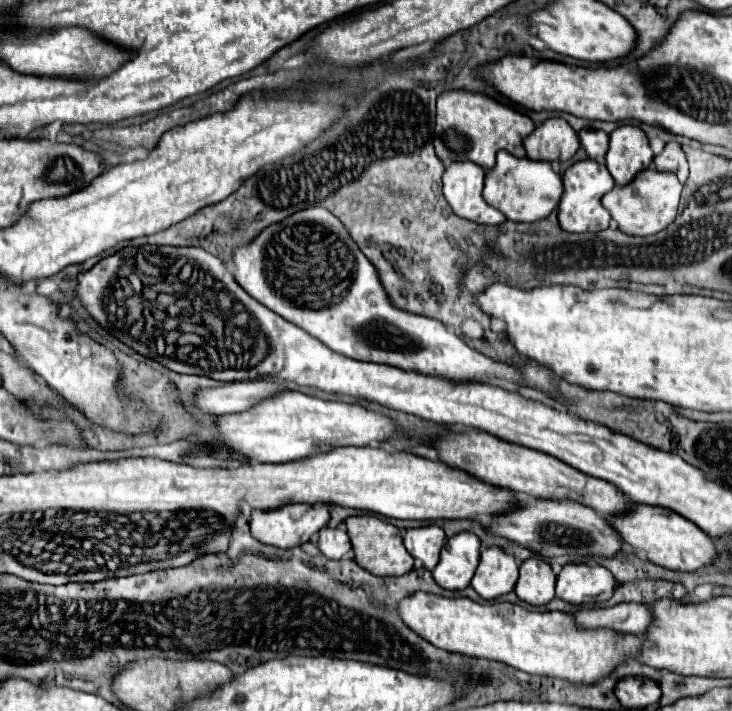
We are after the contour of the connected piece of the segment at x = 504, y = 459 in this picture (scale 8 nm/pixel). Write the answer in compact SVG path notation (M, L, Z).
M477 430L449 432L441 440L437 440L435 448L439 452L439 460L443 460L445 464L461 468L483 482L491 482L499 488L509 488L513 492L533 496L537 500L579 500L579 504L587 504L605 518L615 516L615 512L623 512L623 508L631 504L627 496L613 484L601 478L591 478L575 470L573 466L557 460L555 456L501 440L491 434L481 434Z

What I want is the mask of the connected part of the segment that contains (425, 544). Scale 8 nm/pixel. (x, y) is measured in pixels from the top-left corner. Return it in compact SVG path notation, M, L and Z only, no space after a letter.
M437 524L421 526L421 528L409 528L403 536L407 552L421 560L427 570L433 570L439 562L439 552L445 544L445 532Z

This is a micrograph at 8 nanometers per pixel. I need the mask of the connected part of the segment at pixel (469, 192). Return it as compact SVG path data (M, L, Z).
M449 164L443 174L443 194L457 216L473 220L477 224L503 224L505 216L499 210L491 208L481 196L483 180L485 170L477 164Z

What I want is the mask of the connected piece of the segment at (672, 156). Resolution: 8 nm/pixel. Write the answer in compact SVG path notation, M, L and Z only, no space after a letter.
M667 142L663 152L655 156L653 164L657 170L667 170L667 172L677 174L679 180L687 178L687 160L685 160L685 154L677 142Z

